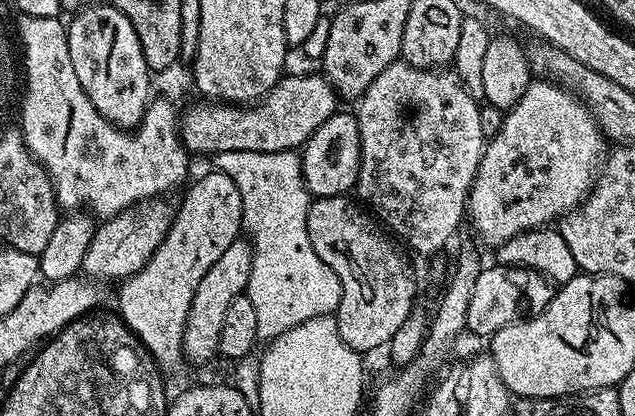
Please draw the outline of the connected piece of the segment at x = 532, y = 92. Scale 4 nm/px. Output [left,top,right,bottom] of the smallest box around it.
[466,79,606,246]

